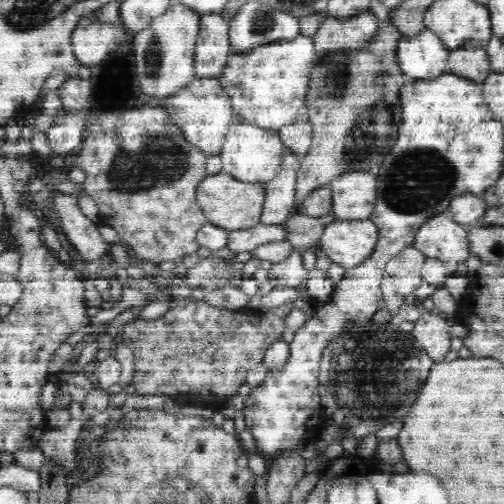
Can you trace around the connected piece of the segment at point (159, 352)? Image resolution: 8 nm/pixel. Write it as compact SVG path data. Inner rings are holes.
M186 298L173 299L169 310L154 320L129 319L120 331L120 339L126 347L134 353L135 374L133 385L136 394L171 395L192 394L206 402L228 400L232 394L238 392L240 386L246 384L248 372L263 363L265 352L274 342L280 340L286 328L286 317L289 307L276 307L272 312L256 313L248 307L239 311L231 311L225 307L214 308L202 301L189 301Z

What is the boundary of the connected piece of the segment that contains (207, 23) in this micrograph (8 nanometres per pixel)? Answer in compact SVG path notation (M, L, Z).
M221 13L202 15L194 48L195 78L216 79L226 66L230 53L229 21Z

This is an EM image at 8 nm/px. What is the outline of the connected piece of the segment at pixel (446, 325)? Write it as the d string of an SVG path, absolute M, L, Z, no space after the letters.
M422 312L413 327L413 336L420 342L426 355L437 363L442 363L446 354L452 350L450 336L451 318L435 312Z

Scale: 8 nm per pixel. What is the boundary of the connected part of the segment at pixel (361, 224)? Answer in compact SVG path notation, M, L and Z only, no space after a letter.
M336 220L326 225L320 237L320 250L345 269L362 264L378 242L377 225L366 220Z

